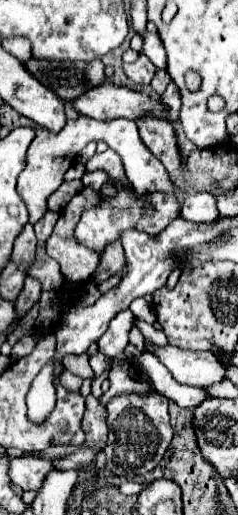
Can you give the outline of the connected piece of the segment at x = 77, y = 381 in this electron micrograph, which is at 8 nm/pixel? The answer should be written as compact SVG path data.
M65 370L63 376L61 376L61 384L63 384L63 388L69 390L69 392L79 392L79 390L81 390L81 384L83 384L83 378L71 374L69 370Z

